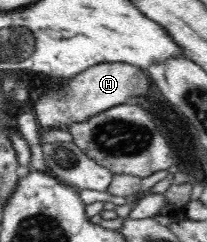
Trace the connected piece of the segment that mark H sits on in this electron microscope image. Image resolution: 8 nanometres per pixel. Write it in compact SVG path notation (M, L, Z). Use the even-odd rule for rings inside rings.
M100 63L80 72L76 78L72 79L72 82L68 81L68 84L74 90L75 97L73 99L66 99L62 86L58 86L58 90L44 93L34 106L36 119L42 129L64 129L72 123L85 121L92 115L105 112L120 104L126 104L130 98L148 96L152 80L144 68L130 63Z

